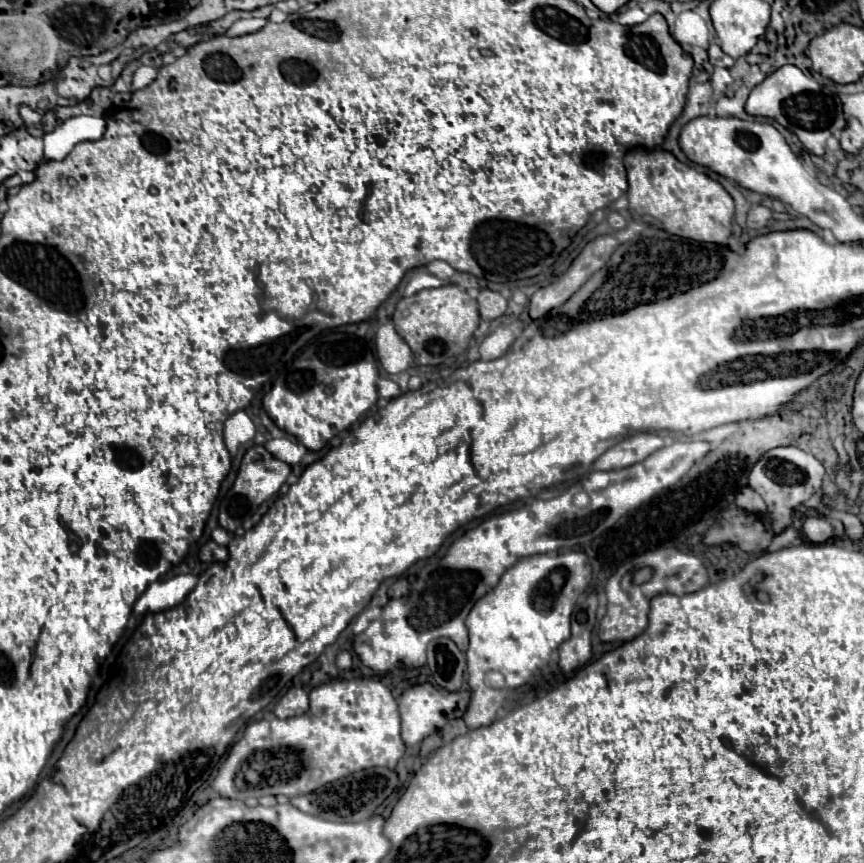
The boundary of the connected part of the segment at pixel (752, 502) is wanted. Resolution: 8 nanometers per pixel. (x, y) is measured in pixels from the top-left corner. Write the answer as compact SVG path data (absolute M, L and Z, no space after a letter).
M743 488L739 494L737 494L737 504L741 508L745 508L747 512L755 512L755 514L765 514L765 502L763 498L753 490L753 488Z

